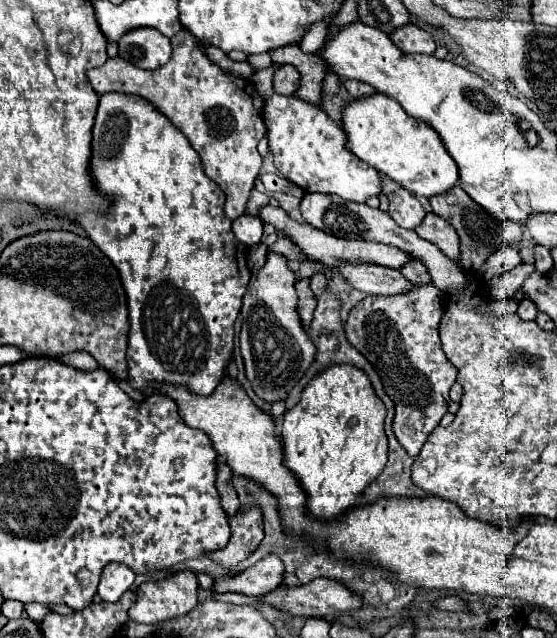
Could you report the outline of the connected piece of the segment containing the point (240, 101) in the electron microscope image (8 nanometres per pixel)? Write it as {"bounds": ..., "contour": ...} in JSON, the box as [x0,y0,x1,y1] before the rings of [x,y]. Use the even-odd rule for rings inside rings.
{"bounds":[87,28,267,220],"contour":[[[183,28],[171,38],[173,56],[165,66],[157,70],[137,70],[137,66],[115,56],[103,66],[89,70],[87,78],[97,94],[133,94],[149,100],[161,114],[169,116],[169,122],[185,134],[191,148],[199,154],[203,172],[225,192],[225,214],[235,220],[245,214],[249,192],[263,164],[257,144],[267,134],[263,122],[265,100],[251,80],[235,78],[211,62],[203,52],[205,44],[207,42]]]}

